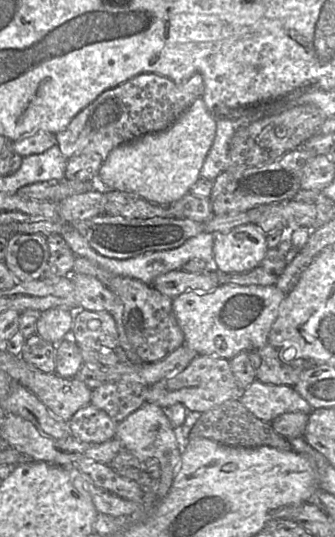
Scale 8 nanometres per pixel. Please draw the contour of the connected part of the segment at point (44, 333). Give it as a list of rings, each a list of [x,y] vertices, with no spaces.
[[[54,307],[41,312],[37,321],[37,333],[45,340],[58,344],[70,336],[74,312],[65,307]]]

